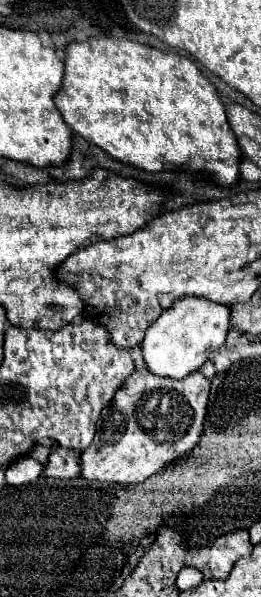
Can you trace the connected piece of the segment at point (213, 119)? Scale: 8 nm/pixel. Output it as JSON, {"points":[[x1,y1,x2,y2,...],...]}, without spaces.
{"points":[[90,37,84,43,70,43,66,47,66,75,62,91,54,101,66,125,72,127,74,133,82,135,86,141,98,145,122,163,148,173,182,167,194,173,206,173,208,181,222,187,232,187,240,181,240,161,244,155,228,123,224,103,218,89,188,57,164,53,130,39]]}

